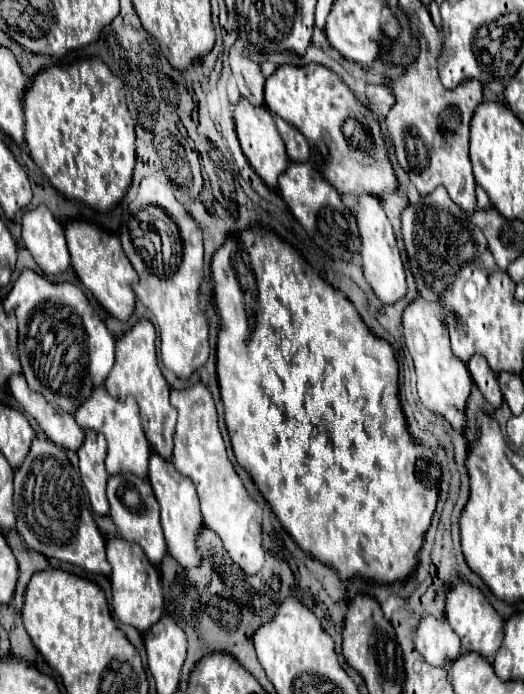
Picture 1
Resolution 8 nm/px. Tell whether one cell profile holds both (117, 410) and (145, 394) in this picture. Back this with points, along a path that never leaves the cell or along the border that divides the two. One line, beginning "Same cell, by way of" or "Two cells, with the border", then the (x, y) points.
Two cells, with the border (104, 386), (108, 394), (111, 397), (115, 397), (115, 399), (125, 400), (128, 397), (136, 399), (140, 411), (140, 422), (148, 439)

